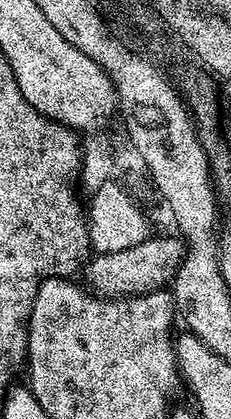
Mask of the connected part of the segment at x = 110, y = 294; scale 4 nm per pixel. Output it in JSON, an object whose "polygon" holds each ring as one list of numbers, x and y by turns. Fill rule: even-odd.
{"polygon":[[171,235,151,236,128,250,91,257,82,268,87,282,85,285,105,299,124,299,126,296,144,295,163,289,176,275,186,251,183,239]]}

